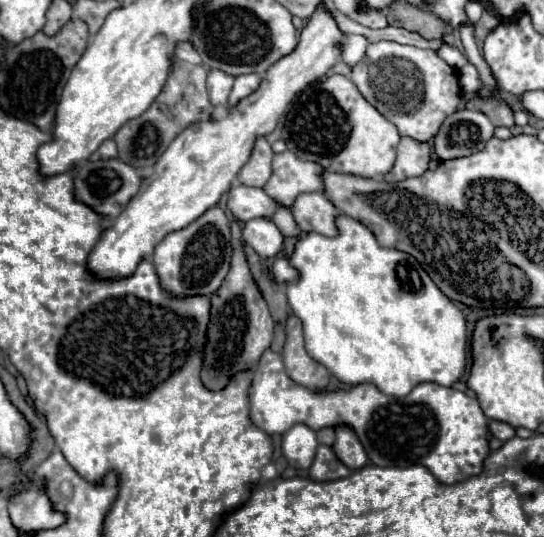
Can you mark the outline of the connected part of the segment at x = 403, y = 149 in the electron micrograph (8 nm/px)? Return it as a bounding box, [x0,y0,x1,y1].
[384,137,430,183]

